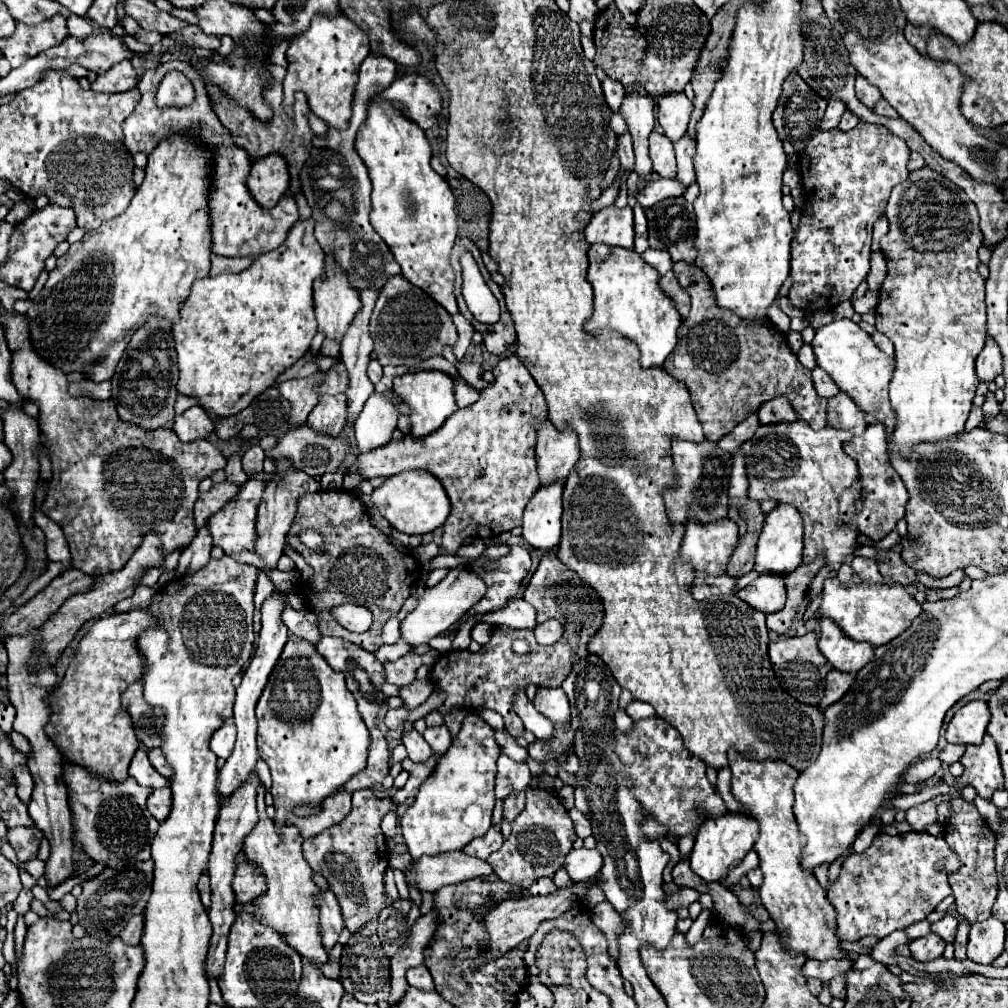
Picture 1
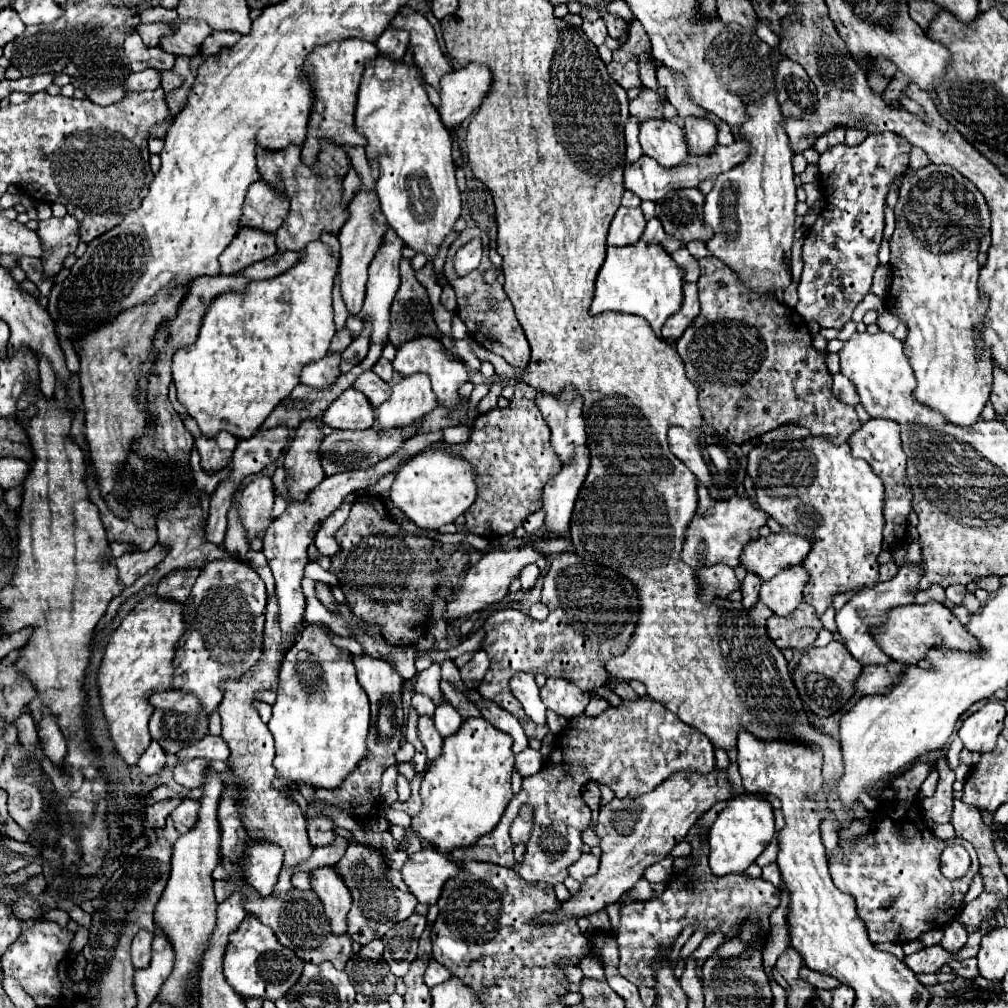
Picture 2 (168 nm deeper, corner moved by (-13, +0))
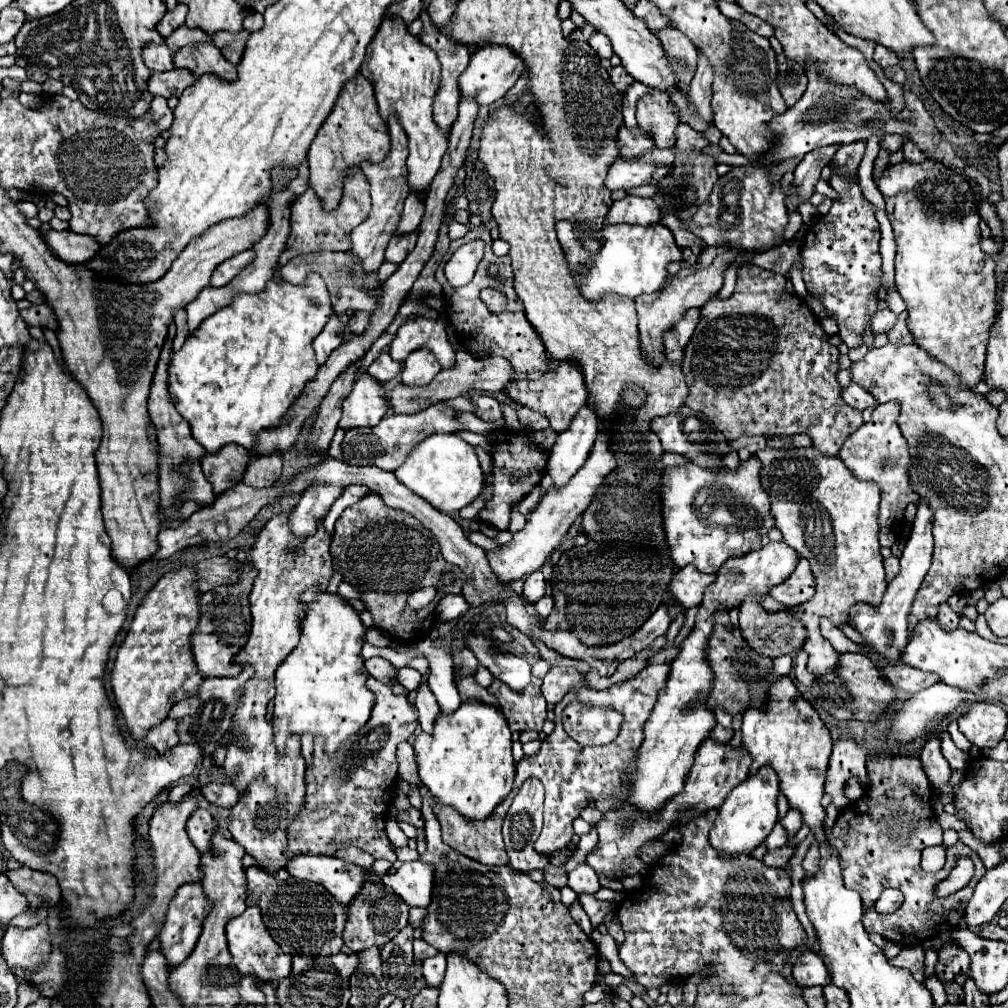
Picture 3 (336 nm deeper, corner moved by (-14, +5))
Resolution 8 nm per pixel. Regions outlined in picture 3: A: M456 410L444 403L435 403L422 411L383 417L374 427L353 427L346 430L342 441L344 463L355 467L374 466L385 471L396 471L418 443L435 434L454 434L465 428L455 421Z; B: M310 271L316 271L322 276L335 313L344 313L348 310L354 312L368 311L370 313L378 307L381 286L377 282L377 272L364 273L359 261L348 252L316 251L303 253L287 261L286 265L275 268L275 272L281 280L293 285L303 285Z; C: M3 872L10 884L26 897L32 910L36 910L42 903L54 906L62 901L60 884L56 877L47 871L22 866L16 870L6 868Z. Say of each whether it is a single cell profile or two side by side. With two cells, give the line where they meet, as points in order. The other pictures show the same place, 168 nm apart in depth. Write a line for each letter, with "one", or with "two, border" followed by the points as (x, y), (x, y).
A: one
B: one
C: one

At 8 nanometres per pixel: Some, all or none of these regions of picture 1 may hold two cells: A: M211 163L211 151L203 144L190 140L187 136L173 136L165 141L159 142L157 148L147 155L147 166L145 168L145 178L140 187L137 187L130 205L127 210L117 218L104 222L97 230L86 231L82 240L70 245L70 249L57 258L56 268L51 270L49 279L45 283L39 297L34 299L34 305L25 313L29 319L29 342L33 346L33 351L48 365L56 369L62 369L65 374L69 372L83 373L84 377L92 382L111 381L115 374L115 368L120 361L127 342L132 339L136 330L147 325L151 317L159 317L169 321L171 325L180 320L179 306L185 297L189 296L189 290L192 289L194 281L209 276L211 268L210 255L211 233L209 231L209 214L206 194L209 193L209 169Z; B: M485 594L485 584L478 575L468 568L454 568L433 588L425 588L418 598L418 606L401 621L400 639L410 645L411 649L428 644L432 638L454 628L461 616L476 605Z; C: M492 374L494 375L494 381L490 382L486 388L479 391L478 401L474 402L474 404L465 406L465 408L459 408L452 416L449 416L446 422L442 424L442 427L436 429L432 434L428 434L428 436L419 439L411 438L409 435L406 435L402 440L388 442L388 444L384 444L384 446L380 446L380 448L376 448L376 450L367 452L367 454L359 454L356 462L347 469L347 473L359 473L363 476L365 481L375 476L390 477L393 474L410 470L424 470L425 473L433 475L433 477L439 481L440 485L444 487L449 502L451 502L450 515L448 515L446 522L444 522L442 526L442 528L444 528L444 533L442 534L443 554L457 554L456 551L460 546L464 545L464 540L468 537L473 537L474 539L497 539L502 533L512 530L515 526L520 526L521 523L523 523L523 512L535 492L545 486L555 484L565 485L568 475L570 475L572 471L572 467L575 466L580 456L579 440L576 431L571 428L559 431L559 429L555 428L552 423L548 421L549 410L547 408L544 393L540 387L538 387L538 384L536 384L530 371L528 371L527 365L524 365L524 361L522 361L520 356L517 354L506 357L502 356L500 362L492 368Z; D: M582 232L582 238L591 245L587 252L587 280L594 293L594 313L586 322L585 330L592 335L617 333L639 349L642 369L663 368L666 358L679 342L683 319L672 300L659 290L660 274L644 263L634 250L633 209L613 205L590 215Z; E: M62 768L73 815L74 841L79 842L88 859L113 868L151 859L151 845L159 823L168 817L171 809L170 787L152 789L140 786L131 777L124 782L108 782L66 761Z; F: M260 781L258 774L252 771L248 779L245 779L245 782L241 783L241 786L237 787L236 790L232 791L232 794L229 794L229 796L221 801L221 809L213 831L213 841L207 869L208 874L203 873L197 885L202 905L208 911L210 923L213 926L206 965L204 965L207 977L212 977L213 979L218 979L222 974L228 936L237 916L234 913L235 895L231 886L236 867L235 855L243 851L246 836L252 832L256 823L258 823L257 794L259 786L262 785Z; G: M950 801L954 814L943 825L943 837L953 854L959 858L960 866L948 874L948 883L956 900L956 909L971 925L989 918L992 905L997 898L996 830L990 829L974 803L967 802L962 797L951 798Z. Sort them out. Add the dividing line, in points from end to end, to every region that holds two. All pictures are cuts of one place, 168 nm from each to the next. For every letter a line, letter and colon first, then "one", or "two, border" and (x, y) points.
A: one
B: one
C: two, border (547, 421), (536, 427), (534, 454), (540, 487)
D: two, border (591, 245), (598, 242), (633, 249)
E: two, border (153, 789), (146, 799), (146, 807), (159, 822)
F: two, border (207, 874), (210, 887), (210, 905), (208, 910)
G: one

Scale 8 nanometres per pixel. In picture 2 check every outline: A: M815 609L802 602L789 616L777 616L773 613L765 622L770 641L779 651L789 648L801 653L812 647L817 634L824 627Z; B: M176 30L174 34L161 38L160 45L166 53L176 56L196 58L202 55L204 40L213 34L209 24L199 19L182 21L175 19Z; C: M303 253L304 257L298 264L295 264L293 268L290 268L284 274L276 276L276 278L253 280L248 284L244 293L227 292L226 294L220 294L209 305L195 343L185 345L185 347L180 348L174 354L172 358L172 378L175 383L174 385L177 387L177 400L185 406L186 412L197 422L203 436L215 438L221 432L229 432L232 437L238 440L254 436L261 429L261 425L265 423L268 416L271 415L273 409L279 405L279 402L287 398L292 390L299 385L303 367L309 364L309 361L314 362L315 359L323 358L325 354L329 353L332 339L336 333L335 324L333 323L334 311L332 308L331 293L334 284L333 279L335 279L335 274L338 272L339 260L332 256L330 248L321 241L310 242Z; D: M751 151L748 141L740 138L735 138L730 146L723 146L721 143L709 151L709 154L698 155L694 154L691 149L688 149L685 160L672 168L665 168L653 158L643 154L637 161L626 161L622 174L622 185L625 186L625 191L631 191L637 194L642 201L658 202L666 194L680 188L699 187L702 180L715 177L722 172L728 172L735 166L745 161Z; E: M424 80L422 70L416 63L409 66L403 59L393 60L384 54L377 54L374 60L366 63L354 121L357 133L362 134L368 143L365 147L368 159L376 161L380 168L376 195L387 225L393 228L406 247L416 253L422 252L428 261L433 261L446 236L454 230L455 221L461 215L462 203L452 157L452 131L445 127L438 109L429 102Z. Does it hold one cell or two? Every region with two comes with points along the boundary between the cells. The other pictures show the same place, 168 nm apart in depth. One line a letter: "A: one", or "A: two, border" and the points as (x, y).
A: one
B: one
C: one
D: one
E: one

